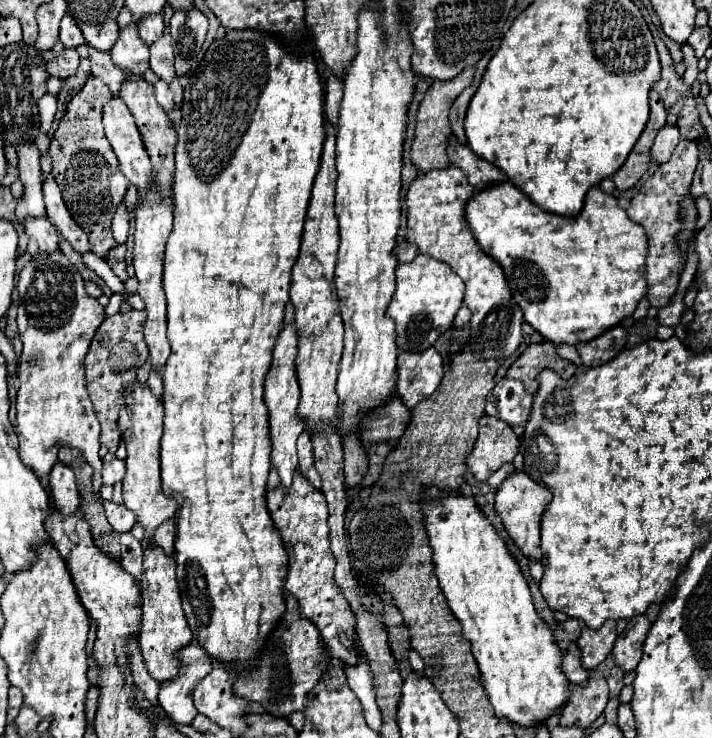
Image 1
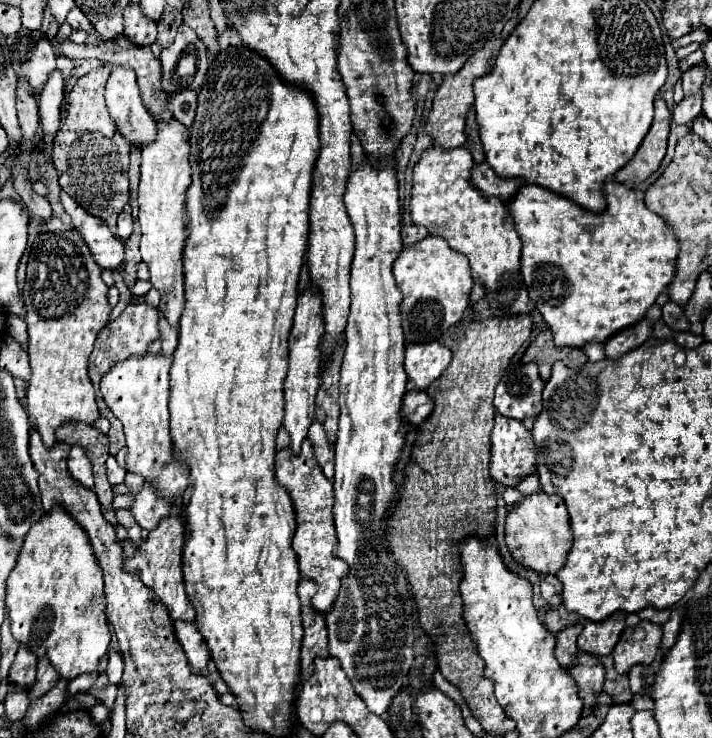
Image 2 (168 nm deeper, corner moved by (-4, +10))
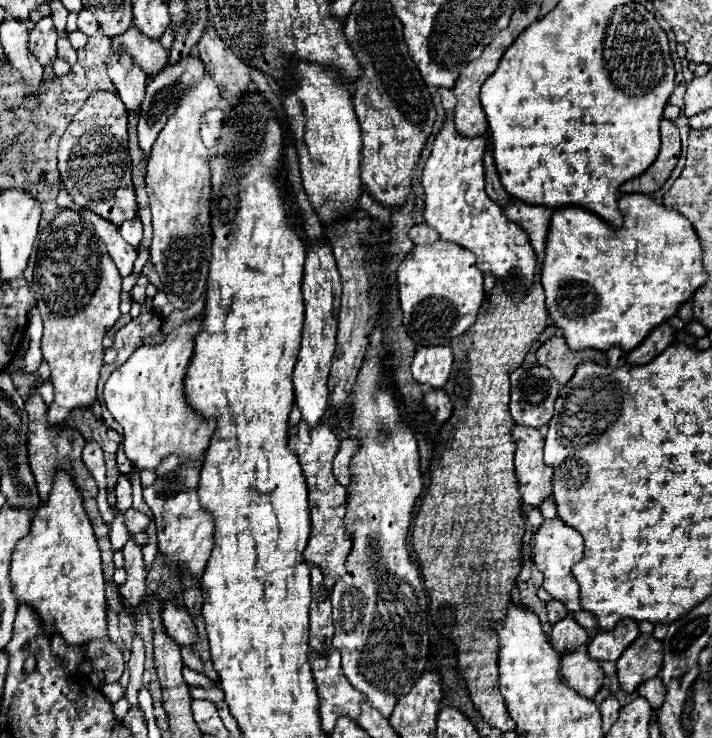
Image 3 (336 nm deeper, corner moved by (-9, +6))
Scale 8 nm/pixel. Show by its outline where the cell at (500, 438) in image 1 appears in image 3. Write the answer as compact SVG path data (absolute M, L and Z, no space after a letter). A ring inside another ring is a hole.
M514 426L512 438L516 444L514 472L522 494L522 504L540 506L540 502L552 494L552 468L542 460L544 438L536 428L528 426Z

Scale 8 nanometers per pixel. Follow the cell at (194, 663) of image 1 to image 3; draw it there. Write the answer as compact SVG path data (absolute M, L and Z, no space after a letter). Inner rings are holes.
M168 602L162 612L162 620L166 626L166 634L180 646L194 646L198 642L198 630L190 618L190 614L184 608L178 608L176 604Z

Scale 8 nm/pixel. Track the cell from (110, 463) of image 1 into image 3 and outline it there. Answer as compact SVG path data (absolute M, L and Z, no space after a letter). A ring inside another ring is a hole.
M126 474L118 476L118 484L116 484L116 508L120 512L126 512L132 506L132 486Z

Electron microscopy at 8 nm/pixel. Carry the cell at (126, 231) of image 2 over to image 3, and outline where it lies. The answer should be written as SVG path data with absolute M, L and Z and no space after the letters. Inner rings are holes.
M136 216L132 220L126 220L120 226L120 234L128 244L132 244L136 248L140 244L140 240L142 240L142 222L140 222L140 218Z

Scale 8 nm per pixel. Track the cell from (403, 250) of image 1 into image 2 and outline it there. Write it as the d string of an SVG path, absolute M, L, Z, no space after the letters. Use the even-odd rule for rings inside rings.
M413 224L413 226L405 226L405 228L401 230L401 238L403 238L403 244L405 244L405 246L411 246L411 244L423 240L427 234L429 234L427 228L415 226L415 224Z

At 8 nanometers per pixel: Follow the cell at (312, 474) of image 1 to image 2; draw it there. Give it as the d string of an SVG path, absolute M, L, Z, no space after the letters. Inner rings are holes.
M315 420L309 428L309 438L313 442L313 450L315 450L315 456L321 464L321 468L323 468L323 474L331 480L331 476L333 476L333 448L331 448L331 442L327 440L327 434L323 432L323 424L319 424Z

